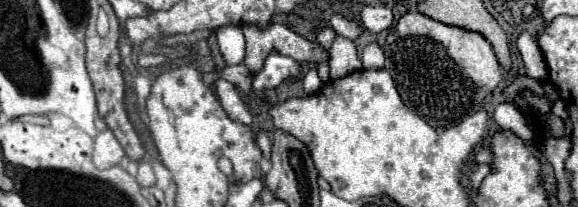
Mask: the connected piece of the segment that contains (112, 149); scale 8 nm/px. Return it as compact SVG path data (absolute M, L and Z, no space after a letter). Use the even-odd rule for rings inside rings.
M110 129L98 133L94 141L94 165L98 169L108 169L112 165L118 165L122 157L124 157L124 149L114 137L114 133Z

